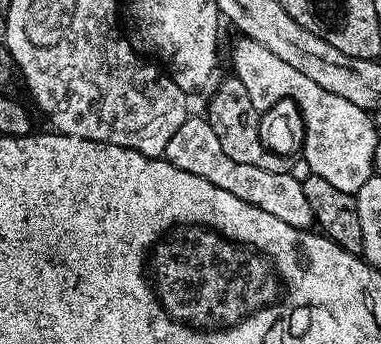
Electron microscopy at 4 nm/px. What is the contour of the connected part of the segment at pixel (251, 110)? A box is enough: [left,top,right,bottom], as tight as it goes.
[204,74,292,172]

